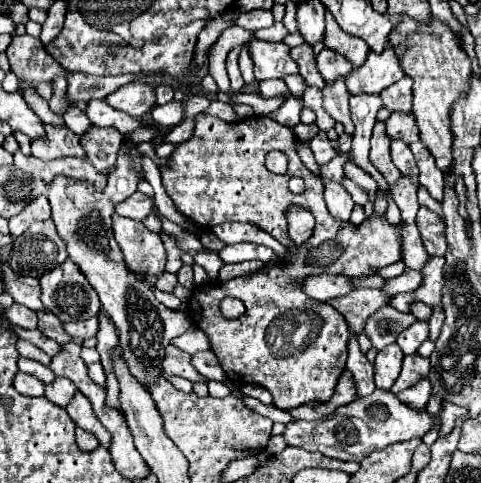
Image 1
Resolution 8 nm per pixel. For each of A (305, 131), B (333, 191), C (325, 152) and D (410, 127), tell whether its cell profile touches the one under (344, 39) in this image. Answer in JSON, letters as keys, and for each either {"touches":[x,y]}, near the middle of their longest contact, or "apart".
{"A":"apart","B":"apart","C":"apart","D":"apart"}

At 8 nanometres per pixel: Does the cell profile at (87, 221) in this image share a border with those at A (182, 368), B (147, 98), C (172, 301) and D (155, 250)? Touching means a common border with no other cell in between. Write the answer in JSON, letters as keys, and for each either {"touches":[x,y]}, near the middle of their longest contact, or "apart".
{"A":{"touches":[163,358]},"B":"apart","C":{"touches":[161,302]},"D":{"touches":[124,257]}}

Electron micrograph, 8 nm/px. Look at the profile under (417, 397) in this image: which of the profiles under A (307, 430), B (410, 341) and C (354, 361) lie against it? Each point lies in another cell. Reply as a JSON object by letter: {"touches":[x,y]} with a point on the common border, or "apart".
{"A":{"touches":[408,405]},"B":"apart","C":"apart"}

